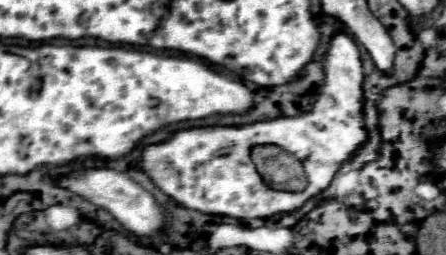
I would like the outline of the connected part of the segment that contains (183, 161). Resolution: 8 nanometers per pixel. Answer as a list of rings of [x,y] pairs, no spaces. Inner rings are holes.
[[[347,33],[331,37],[331,47],[323,63],[325,81],[319,89],[313,111],[299,117],[277,117],[241,127],[209,127],[175,133],[161,145],[149,145],[143,151],[141,169],[151,181],[183,207],[207,213],[227,215],[237,219],[269,219],[277,213],[293,213],[311,197],[323,193],[341,163],[367,143],[365,113],[363,113],[363,65],[359,47]],[[257,145],[279,145],[293,153],[305,167],[307,187],[301,193],[275,191],[267,187],[253,167],[251,149]]]

